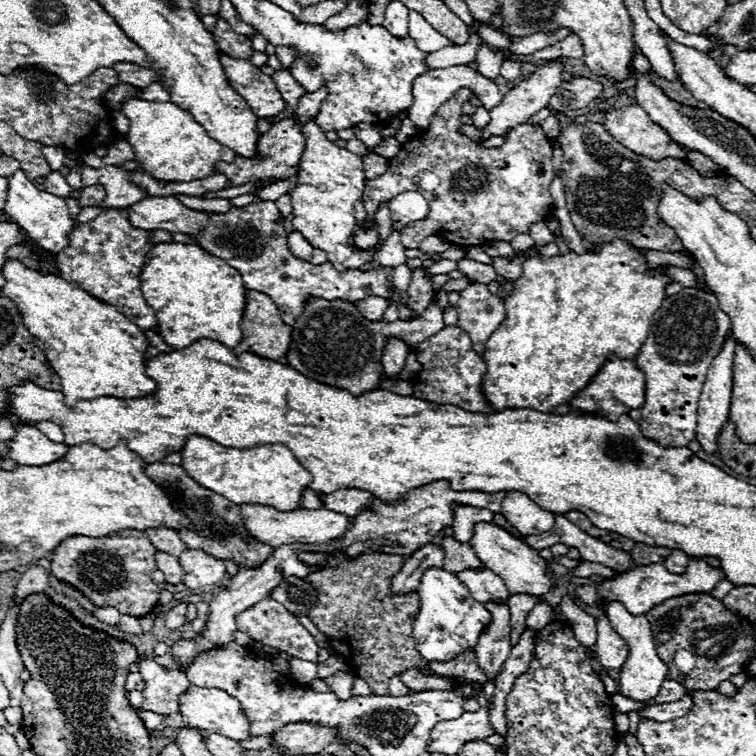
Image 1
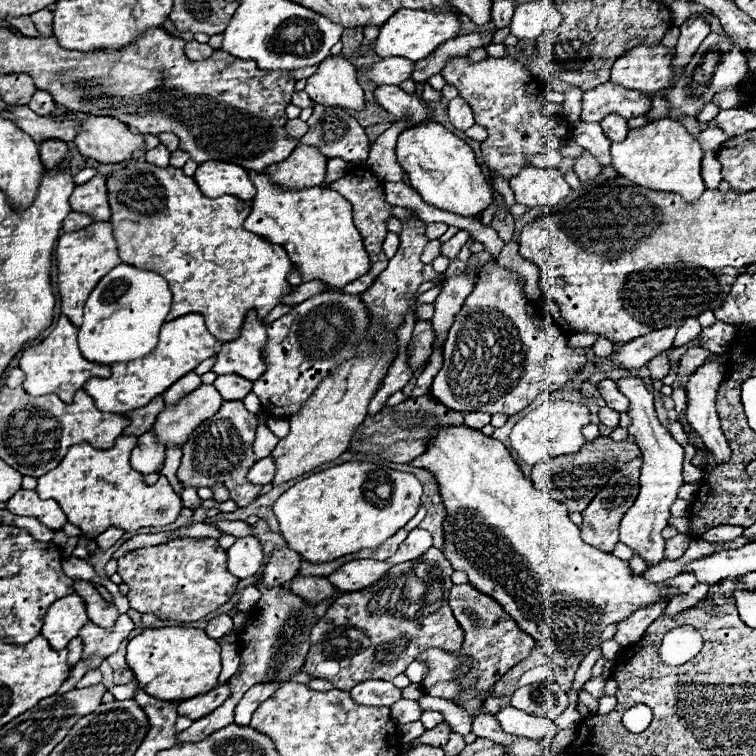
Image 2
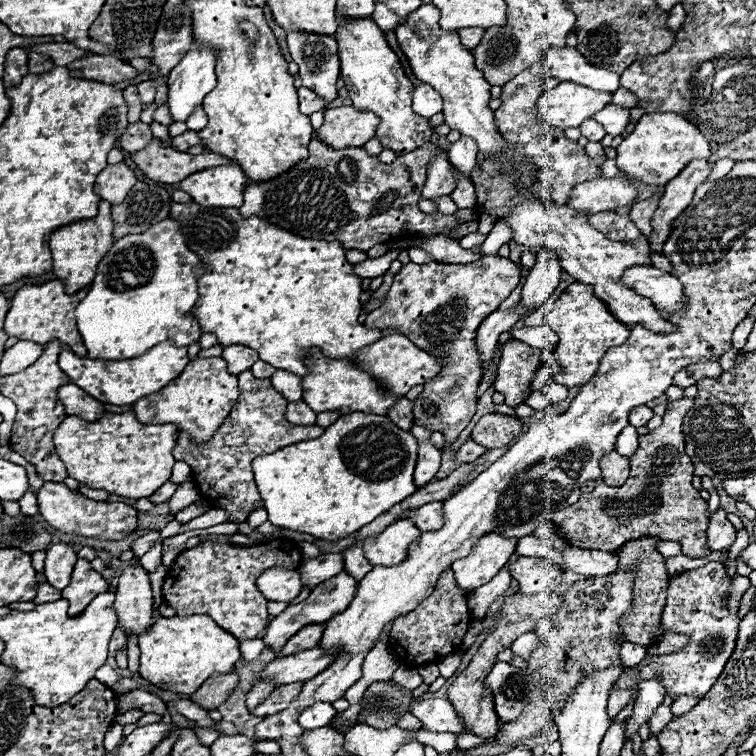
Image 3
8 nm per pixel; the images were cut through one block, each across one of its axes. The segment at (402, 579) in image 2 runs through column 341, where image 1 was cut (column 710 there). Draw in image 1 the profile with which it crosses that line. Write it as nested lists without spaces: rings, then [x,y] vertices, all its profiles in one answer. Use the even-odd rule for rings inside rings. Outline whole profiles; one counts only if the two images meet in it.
[[[684,594],[670,598],[652,608],[646,618],[650,620],[656,652],[668,666],[668,678],[678,680],[686,690],[716,688],[722,680],[740,674],[742,666],[752,658],[752,628],[746,622],[740,622],[738,616],[728,612],[722,602],[712,598],[710,594]],[[678,650],[688,650],[694,656],[694,670],[682,674],[680,670],[676,670],[676,666],[672,666],[672,658]]]

